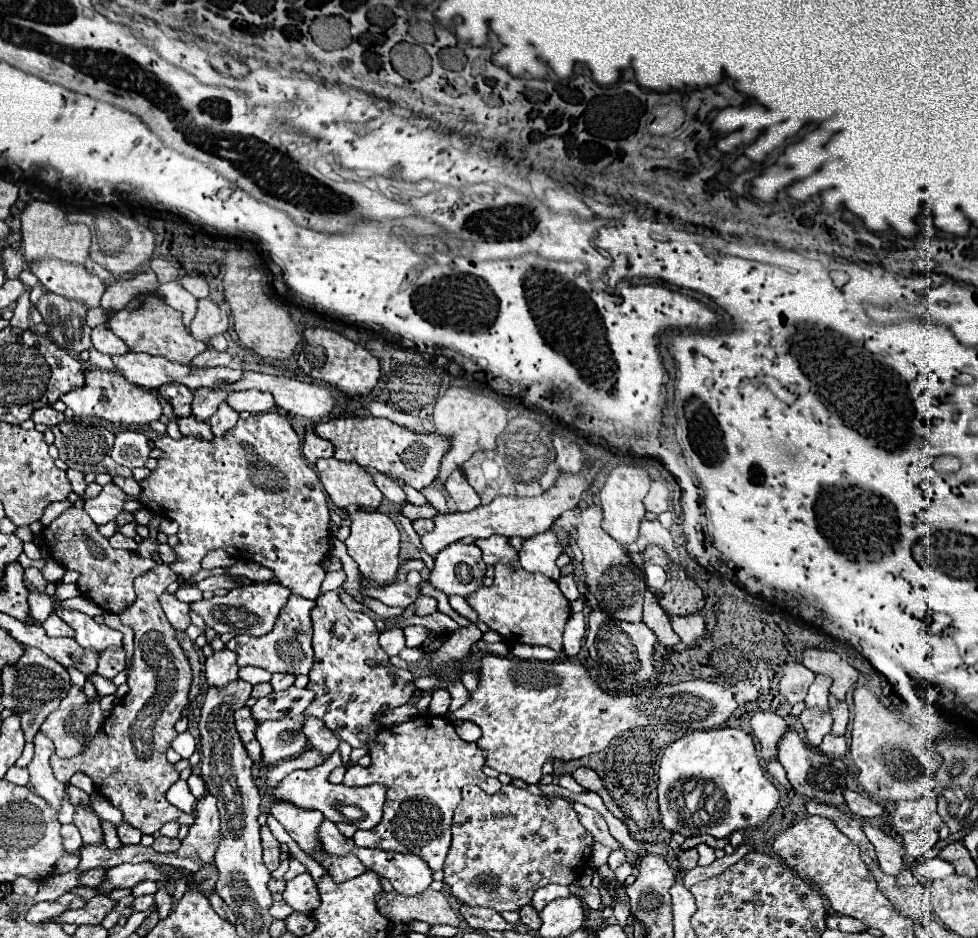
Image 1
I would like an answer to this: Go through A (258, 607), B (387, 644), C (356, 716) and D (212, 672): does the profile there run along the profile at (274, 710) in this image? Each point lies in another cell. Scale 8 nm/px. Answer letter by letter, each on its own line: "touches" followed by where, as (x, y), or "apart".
A: apart
B: apart
C: touches (311, 701)
D: apart

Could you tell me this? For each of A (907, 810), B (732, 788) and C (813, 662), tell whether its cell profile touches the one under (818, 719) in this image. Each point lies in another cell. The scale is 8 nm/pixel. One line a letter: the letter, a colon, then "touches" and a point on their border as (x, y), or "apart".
A: apart
B: apart
C: apart

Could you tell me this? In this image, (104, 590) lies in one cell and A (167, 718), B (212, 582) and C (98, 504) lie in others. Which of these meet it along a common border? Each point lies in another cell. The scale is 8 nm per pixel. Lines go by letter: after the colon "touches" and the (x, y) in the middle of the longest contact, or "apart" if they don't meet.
A: touches (133, 588)
B: apart
C: touches (90, 517)

